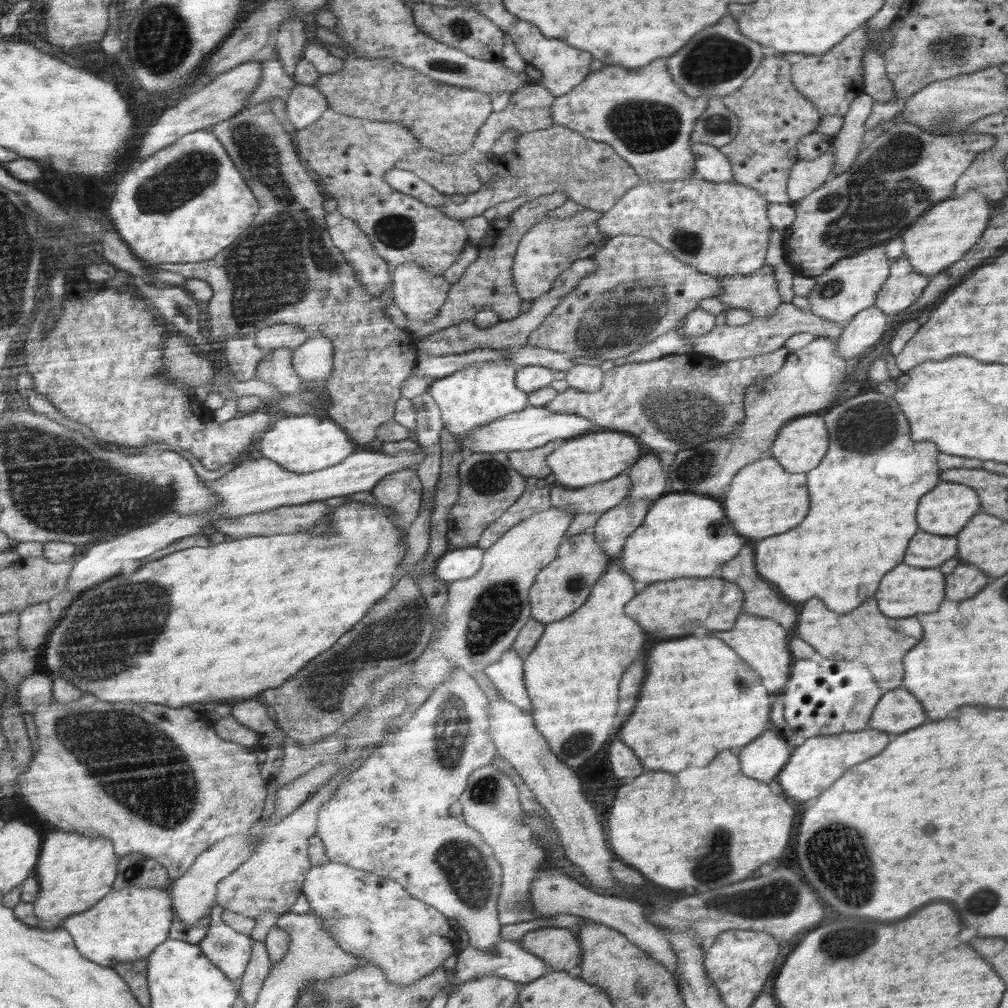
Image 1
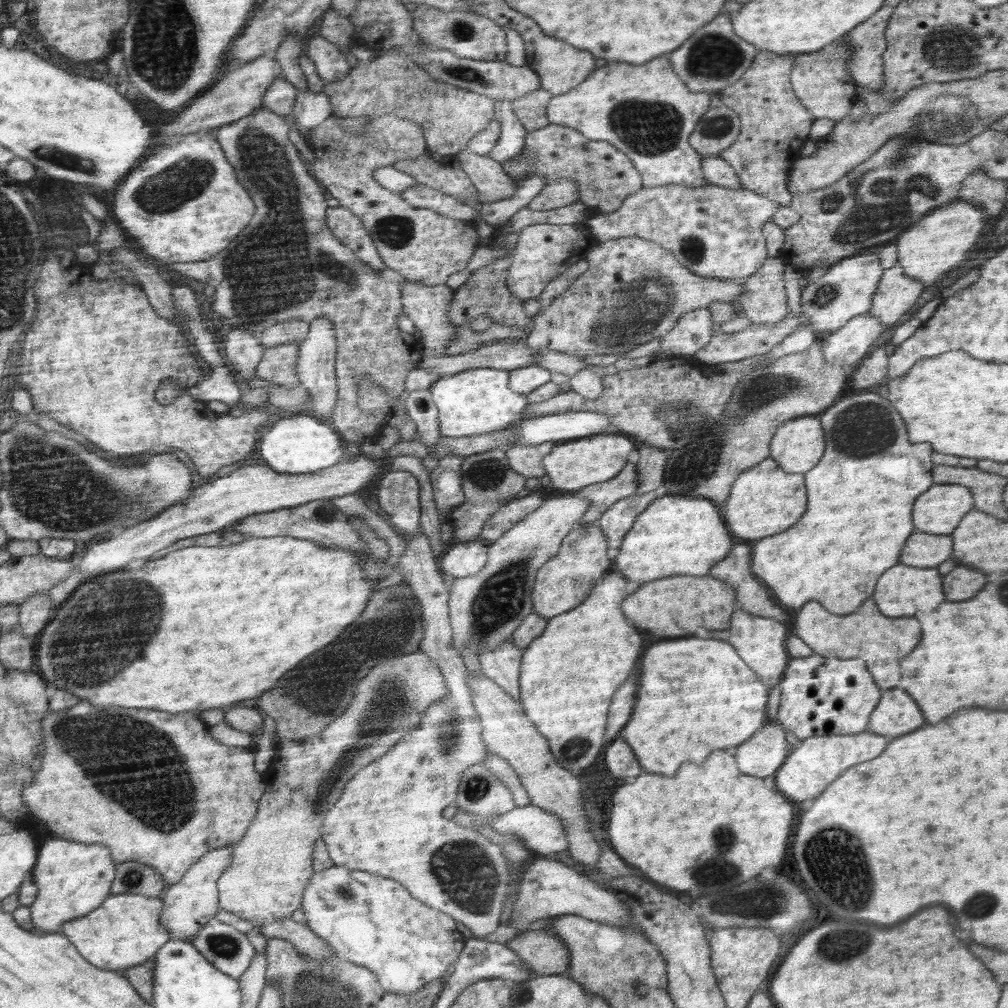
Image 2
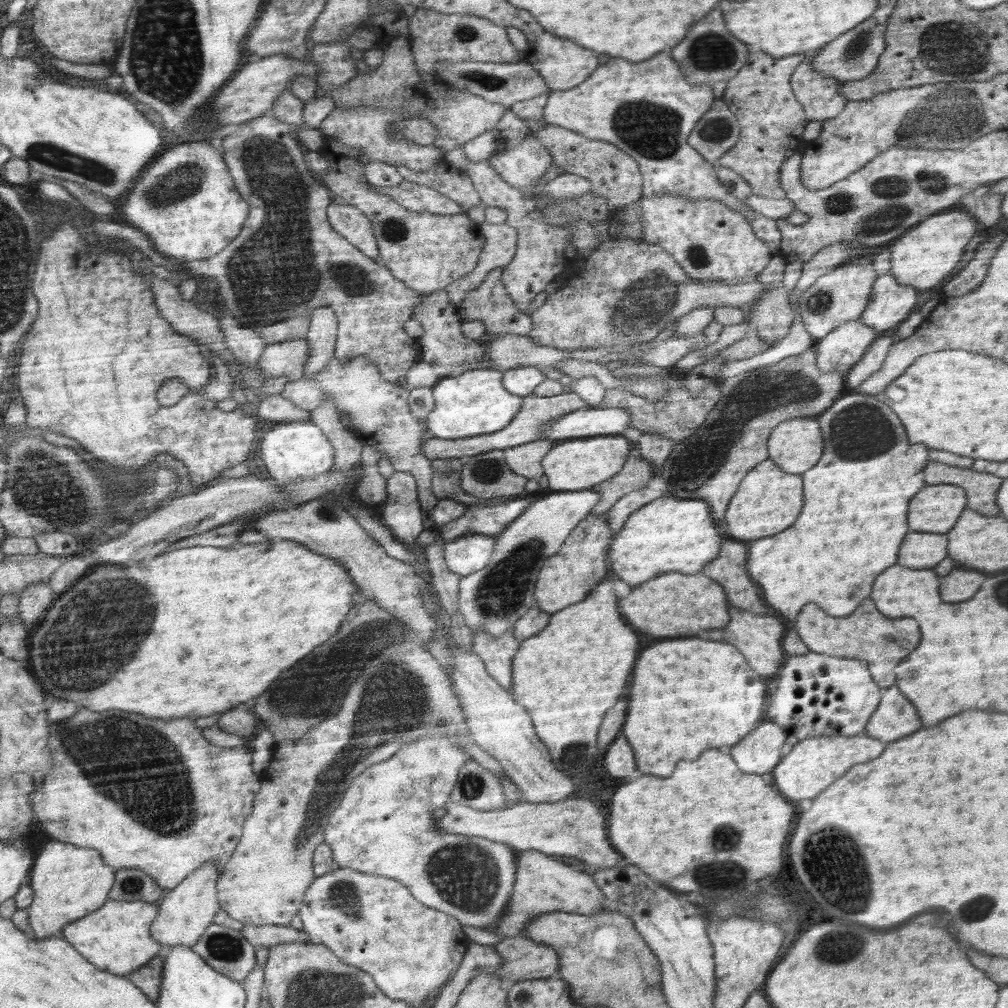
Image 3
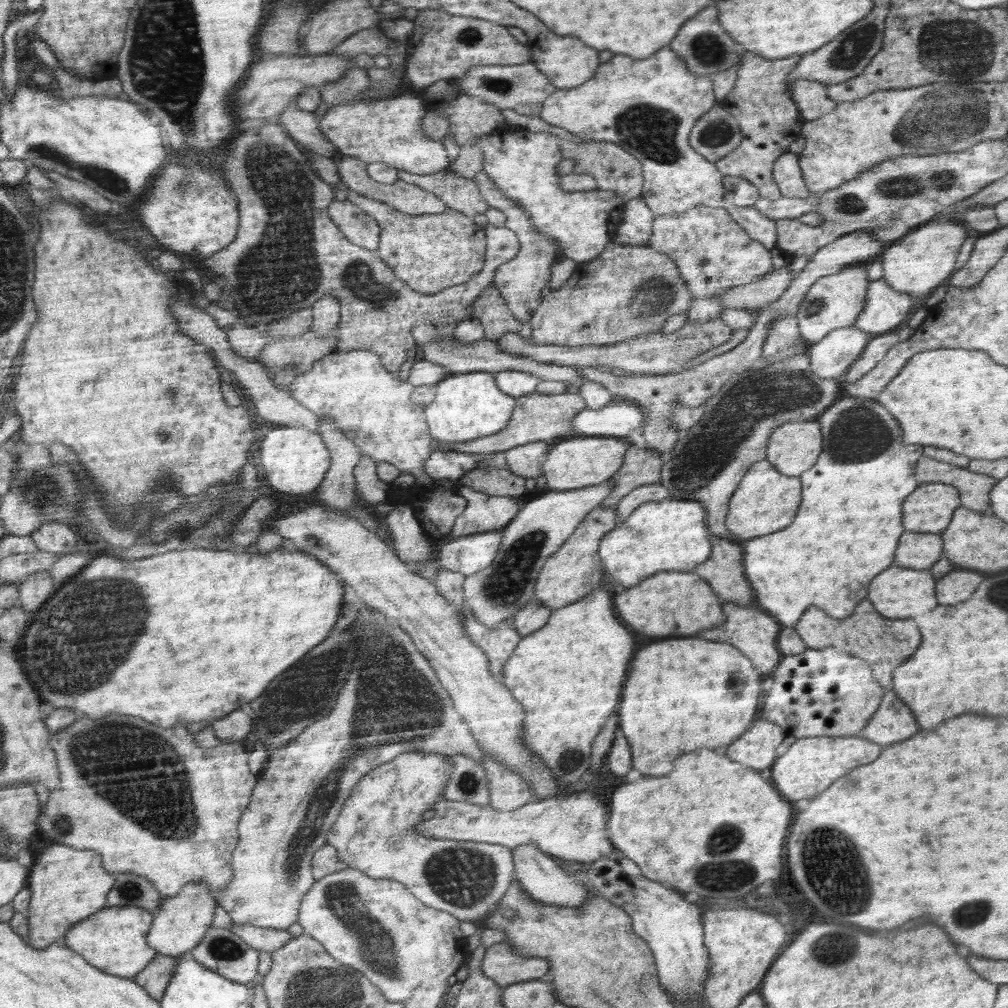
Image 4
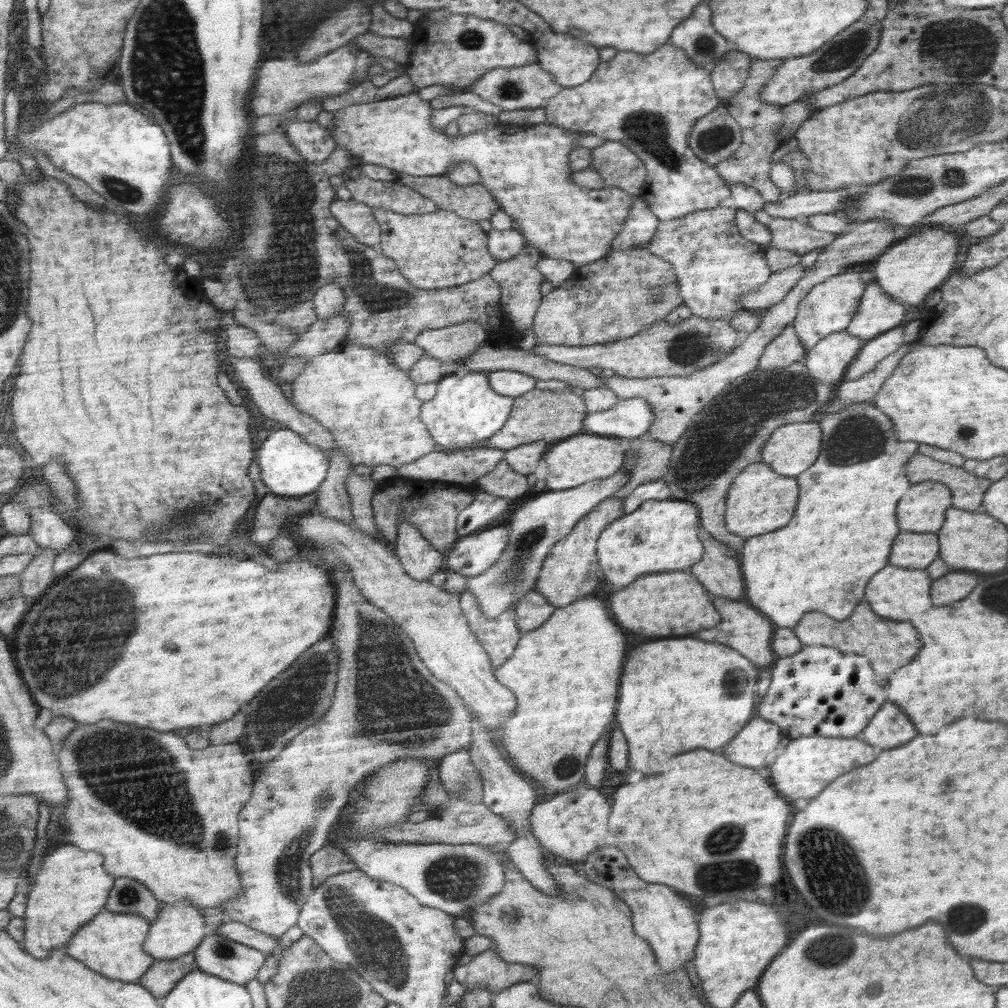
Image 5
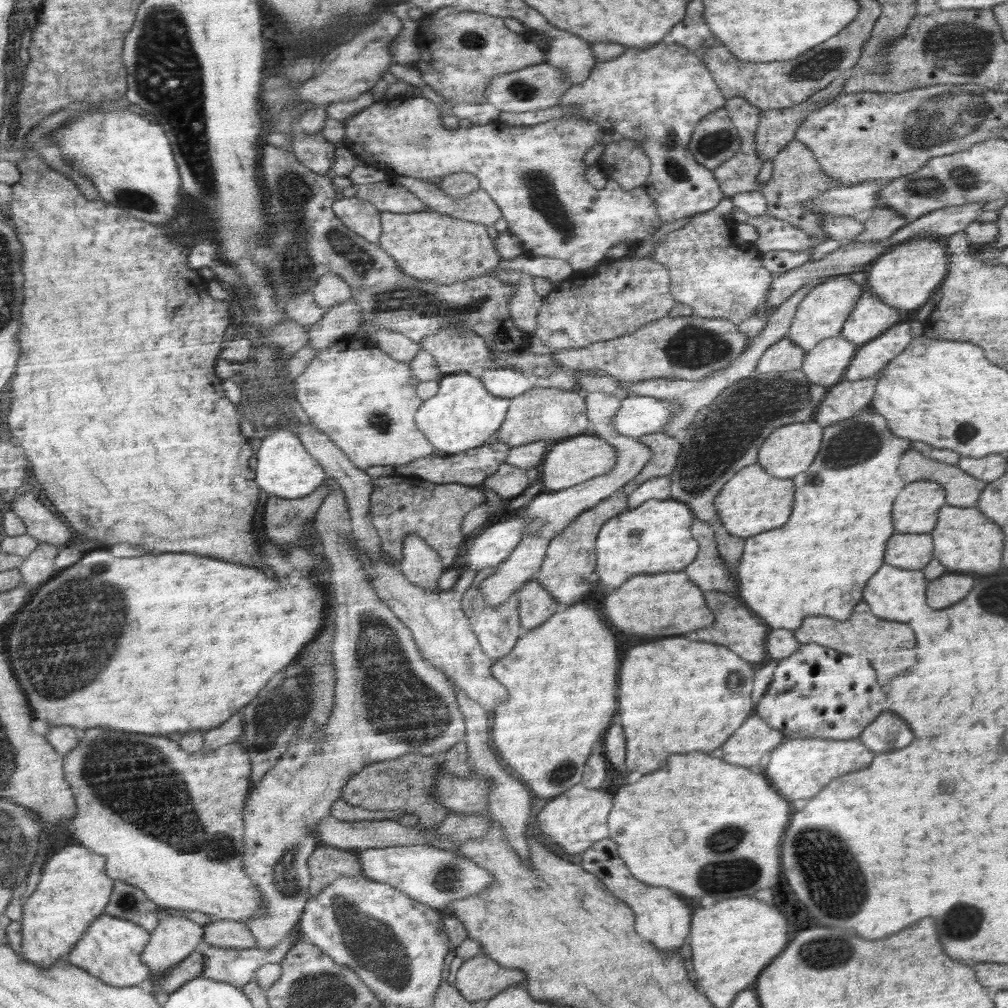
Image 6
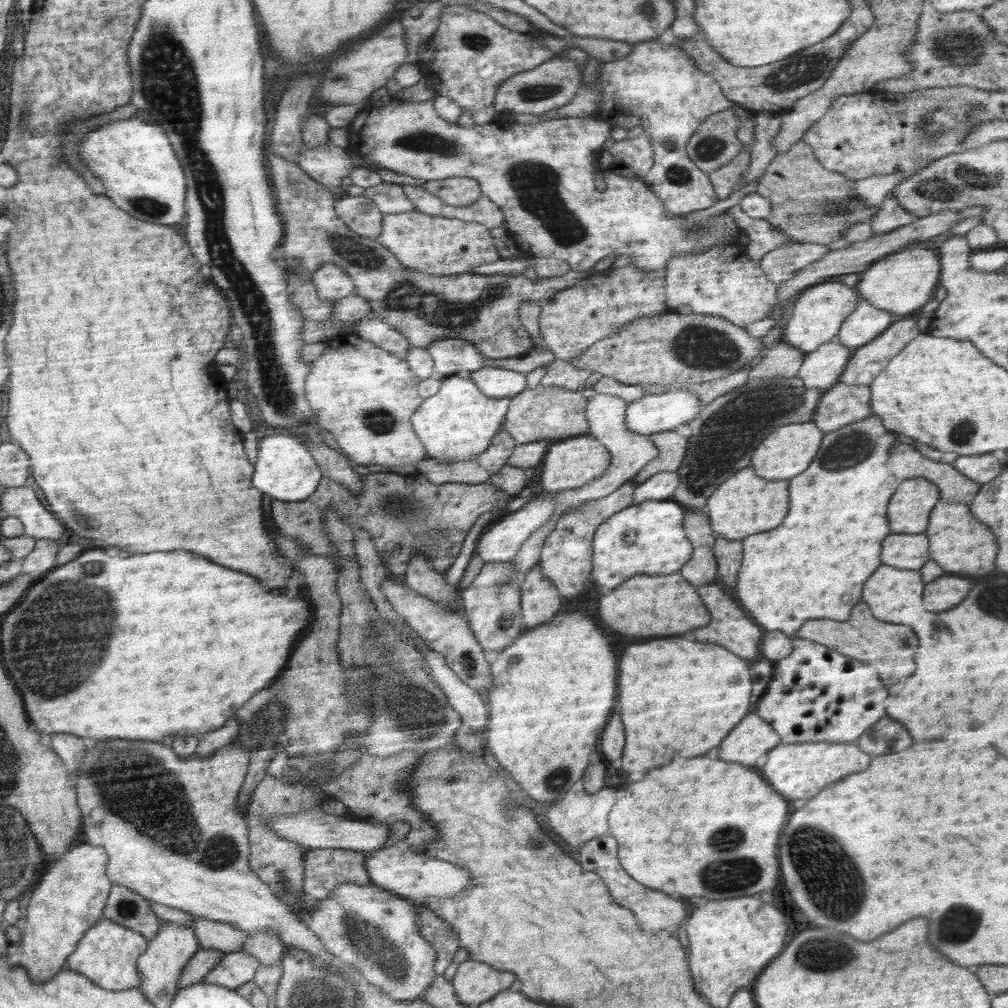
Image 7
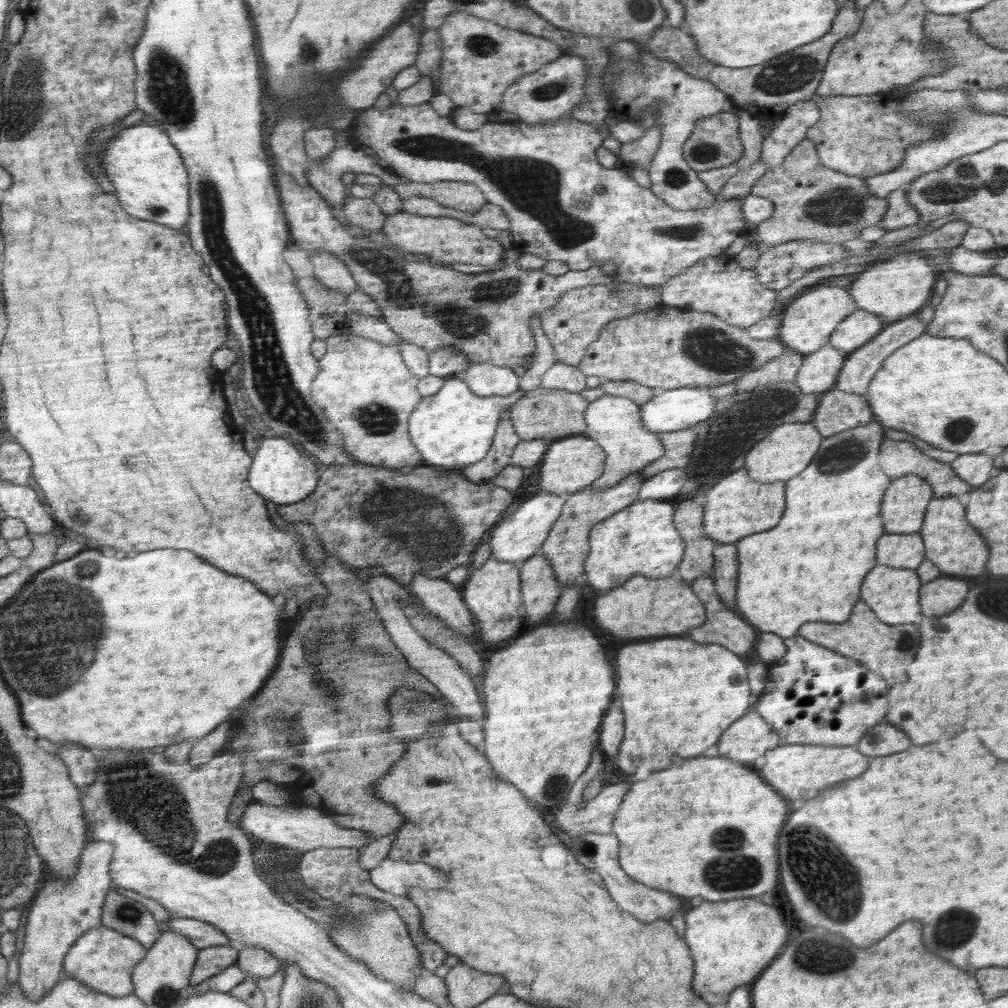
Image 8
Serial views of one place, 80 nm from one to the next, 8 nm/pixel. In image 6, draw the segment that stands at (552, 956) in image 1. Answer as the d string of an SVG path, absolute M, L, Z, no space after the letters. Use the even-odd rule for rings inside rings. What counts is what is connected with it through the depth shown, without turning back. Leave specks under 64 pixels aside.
M480 954L462 963L455 987L466 1000L478 1005L524 980L526 976L522 970L500 965L492 957Z

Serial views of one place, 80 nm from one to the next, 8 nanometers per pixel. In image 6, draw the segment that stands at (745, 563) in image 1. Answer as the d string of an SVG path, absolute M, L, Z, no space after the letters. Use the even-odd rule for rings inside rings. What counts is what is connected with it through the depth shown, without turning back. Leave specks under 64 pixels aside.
M695 518L693 536L699 541L699 552L696 559L684 569L700 589L706 591L720 591L732 594L736 588L734 578L730 578L722 557L717 549L715 532L710 525L703 520Z

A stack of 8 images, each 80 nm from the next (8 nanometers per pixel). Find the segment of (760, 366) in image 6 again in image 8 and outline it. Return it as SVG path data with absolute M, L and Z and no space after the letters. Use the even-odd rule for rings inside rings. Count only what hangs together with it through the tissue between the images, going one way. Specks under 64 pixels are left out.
M787 347L780 356L773 358L763 367L750 371L746 376L737 379L735 394L750 392L755 388L764 388L770 383L793 382L803 363L805 355Z

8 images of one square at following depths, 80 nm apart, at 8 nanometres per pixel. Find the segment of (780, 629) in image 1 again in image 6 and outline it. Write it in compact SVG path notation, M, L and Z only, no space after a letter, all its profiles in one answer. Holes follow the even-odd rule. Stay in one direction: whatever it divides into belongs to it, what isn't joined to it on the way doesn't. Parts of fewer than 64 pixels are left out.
M706 591L706 601L712 606L712 612L720 616L720 620L715 620L712 628L704 628L704 632L696 632L696 636L704 642L716 642L732 649L732 652L738 653L744 660L759 665L767 662L768 656L765 649L765 640L771 628L748 607L738 603L733 594L720 591Z

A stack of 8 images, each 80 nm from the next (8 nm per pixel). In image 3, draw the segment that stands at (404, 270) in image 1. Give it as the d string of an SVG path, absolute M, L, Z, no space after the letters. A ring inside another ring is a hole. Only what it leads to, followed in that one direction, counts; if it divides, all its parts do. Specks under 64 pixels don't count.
M446 288L434 292L423 292L421 304L413 310L412 319L419 320L423 335L419 338L422 346L422 361L441 364L448 376L458 376L470 370L490 369L484 362L485 350L489 343L479 343L463 335L462 322L456 314L456 307L448 300Z

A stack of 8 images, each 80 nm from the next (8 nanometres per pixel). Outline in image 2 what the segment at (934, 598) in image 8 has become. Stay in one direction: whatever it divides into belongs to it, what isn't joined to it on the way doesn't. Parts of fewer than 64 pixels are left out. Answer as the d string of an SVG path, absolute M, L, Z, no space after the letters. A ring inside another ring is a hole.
M955 568L943 576L944 580L944 596L948 602L960 602L960 600L968 600L972 596L978 594L978 590L982 590L982 586L986 584L986 576L978 570L968 570L968 568Z

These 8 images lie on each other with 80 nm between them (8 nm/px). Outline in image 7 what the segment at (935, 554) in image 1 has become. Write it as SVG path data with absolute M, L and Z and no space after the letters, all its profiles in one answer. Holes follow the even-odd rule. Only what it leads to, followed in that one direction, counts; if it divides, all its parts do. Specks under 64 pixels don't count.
M890 533L882 540L881 564L906 570L919 570L931 559L928 547L929 540L925 533Z

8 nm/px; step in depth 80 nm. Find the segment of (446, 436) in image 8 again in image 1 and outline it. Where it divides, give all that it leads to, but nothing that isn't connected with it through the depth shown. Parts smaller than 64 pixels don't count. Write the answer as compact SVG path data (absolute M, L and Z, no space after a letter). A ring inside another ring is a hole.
M489 362L482 366L463 368L443 379L435 379L428 392L440 410L444 429L452 435L462 436L477 427L490 425L502 419L502 416L524 411L530 405L530 398L528 393L516 388L516 371L511 362Z

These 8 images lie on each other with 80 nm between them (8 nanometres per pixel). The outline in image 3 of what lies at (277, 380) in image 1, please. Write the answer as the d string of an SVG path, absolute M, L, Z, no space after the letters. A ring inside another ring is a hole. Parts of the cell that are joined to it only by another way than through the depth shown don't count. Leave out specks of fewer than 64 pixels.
M294 339L267 345L257 367L268 377L285 376L293 381L303 376L303 366L309 357L309 344L306 339Z

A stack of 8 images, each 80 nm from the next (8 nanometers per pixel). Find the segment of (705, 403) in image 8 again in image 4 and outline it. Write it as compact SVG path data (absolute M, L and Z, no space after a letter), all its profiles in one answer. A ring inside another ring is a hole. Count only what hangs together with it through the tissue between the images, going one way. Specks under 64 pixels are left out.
M612 402L599 410L584 408L582 412L574 416L574 421L570 423L570 436L604 436L604 437L622 437L626 438L630 432L638 430L644 426L642 412L635 404L626 404L626 402Z

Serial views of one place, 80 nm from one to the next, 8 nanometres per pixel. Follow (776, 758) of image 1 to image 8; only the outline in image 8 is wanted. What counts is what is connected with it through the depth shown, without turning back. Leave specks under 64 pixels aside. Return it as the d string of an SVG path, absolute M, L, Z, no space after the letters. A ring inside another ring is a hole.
M755 710L744 715L744 720L736 720L728 728L728 736L720 740L720 756L738 762L754 763L756 758L764 756L767 750L780 745L780 737L773 728Z

